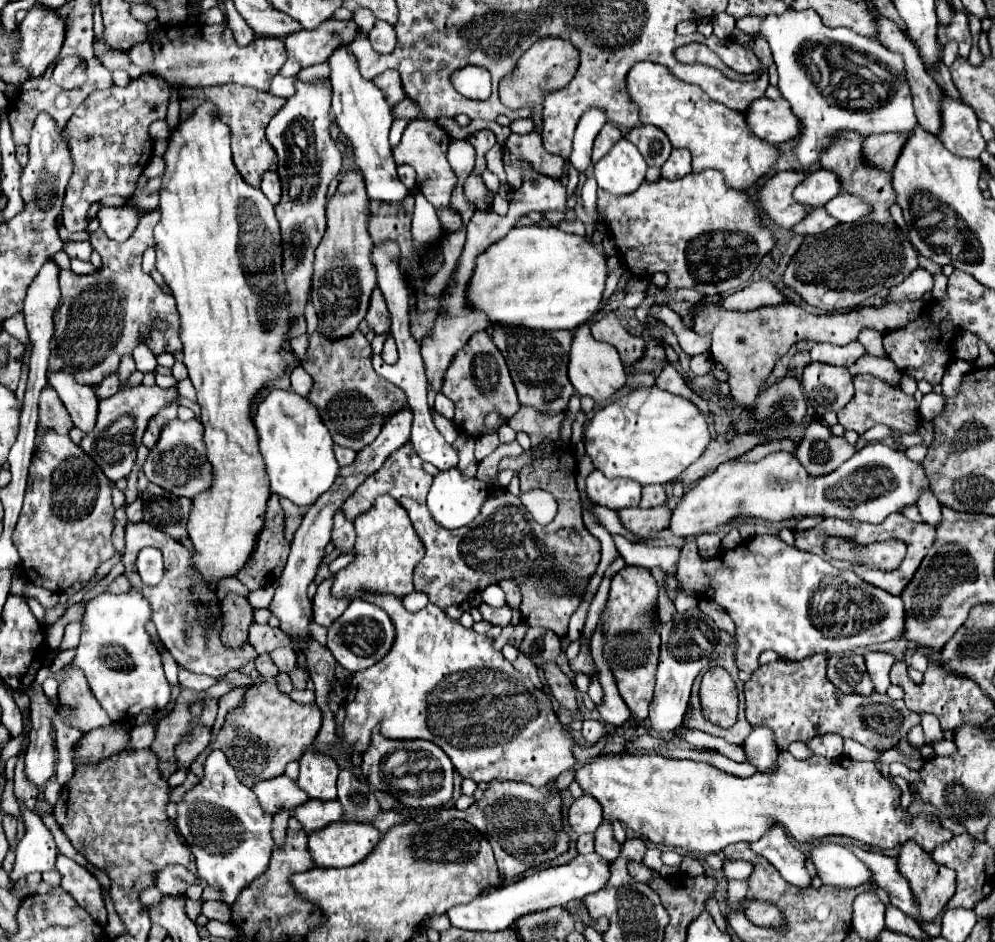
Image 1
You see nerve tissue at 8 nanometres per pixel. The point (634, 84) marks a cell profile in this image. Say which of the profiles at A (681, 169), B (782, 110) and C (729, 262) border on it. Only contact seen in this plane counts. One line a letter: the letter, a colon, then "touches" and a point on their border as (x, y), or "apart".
A: touches (689, 153)
B: touches (755, 133)
C: touches (722, 174)

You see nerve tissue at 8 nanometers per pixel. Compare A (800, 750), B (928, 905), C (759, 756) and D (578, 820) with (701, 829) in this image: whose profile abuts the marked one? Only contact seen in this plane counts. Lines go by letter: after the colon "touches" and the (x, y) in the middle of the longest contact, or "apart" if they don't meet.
A: touches (796, 757)
B: touches (918, 844)
C: touches (774, 767)
D: touches (597, 801)

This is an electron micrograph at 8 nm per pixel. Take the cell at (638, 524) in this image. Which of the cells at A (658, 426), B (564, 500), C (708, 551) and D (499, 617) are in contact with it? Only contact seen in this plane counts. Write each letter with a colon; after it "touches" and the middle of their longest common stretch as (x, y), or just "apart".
A: apart
B: apart
C: apart
D: apart

